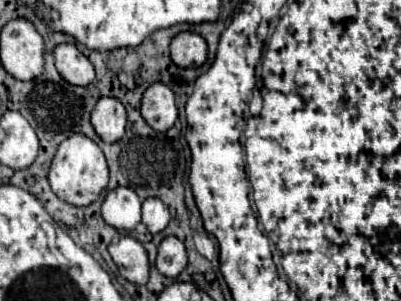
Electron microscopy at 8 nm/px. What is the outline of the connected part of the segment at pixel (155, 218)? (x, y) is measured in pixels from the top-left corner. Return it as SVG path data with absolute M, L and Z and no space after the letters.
M147 198L143 202L143 224L151 234L163 232L171 220L171 212L161 198Z

